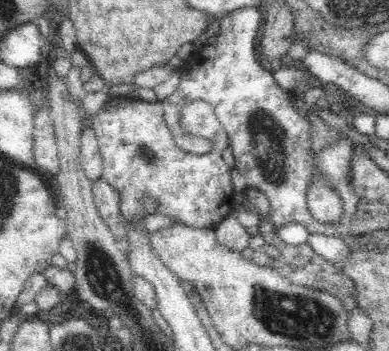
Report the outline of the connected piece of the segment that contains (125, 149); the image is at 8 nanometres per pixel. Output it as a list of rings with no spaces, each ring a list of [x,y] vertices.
[[[111,96],[103,110],[88,118],[88,122],[99,141],[101,179],[119,193],[123,216],[138,216],[141,198],[154,198],[159,214],[175,218],[177,224],[213,229],[234,208],[235,190],[221,148],[213,147],[209,154],[201,155],[181,150],[165,122],[159,100],[148,102],[130,96]]]

